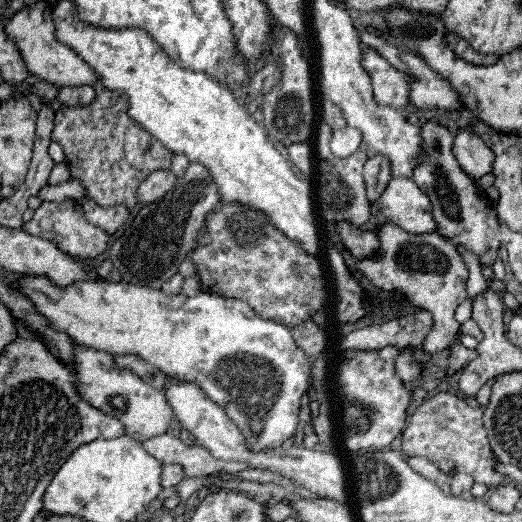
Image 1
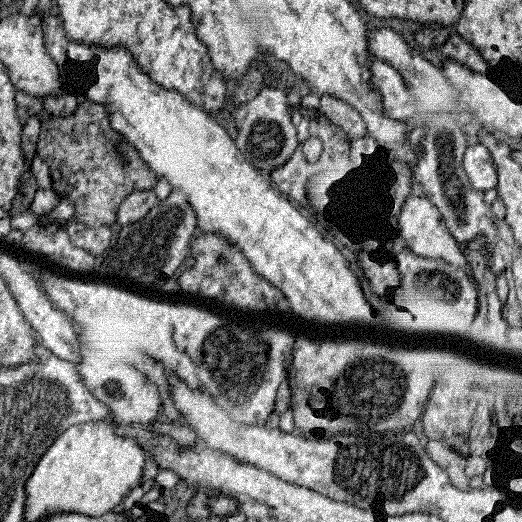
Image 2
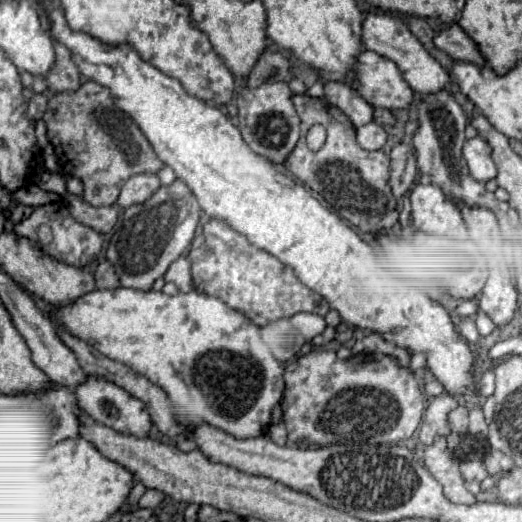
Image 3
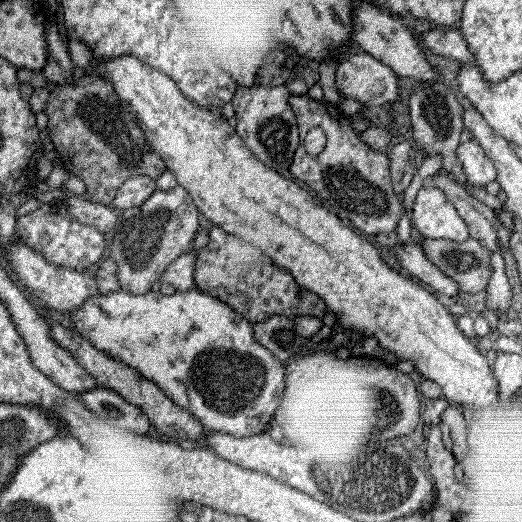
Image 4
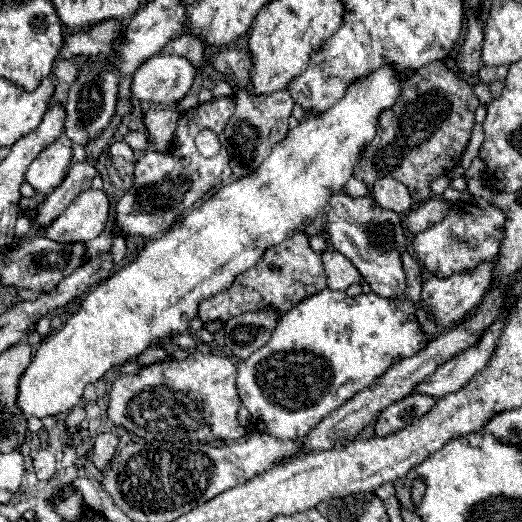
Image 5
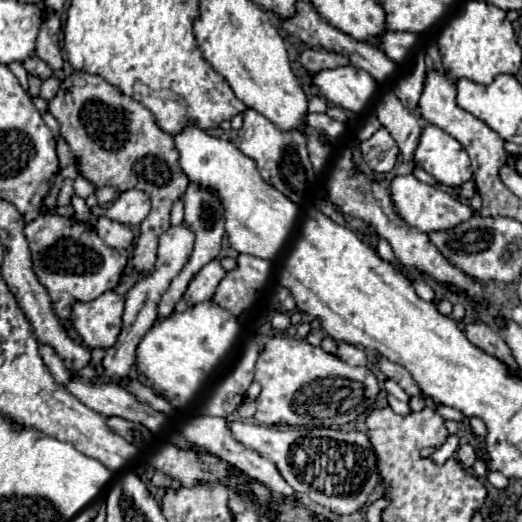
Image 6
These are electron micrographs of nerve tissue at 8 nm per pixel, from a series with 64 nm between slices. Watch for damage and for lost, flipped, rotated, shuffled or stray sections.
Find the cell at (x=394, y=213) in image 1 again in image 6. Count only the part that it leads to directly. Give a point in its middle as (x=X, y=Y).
(x=429, y=210)

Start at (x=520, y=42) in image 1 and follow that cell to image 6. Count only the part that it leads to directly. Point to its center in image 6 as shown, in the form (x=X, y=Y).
(x=475, y=42)

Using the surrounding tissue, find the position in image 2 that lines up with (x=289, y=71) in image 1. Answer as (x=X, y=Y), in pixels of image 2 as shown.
(x=262, y=85)

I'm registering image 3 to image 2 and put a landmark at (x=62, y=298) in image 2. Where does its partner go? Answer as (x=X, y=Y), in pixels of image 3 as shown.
(x=56, y=317)

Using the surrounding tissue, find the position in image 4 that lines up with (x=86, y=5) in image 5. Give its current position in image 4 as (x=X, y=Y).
(x=435, y=5)

